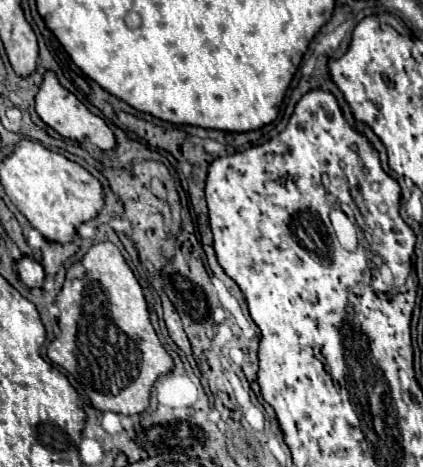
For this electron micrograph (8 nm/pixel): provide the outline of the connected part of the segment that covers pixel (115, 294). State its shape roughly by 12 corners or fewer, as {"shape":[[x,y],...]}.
{"shape":[[112,243],[58,293],[52,363],[92,407],[146,411],[174,369]]}

